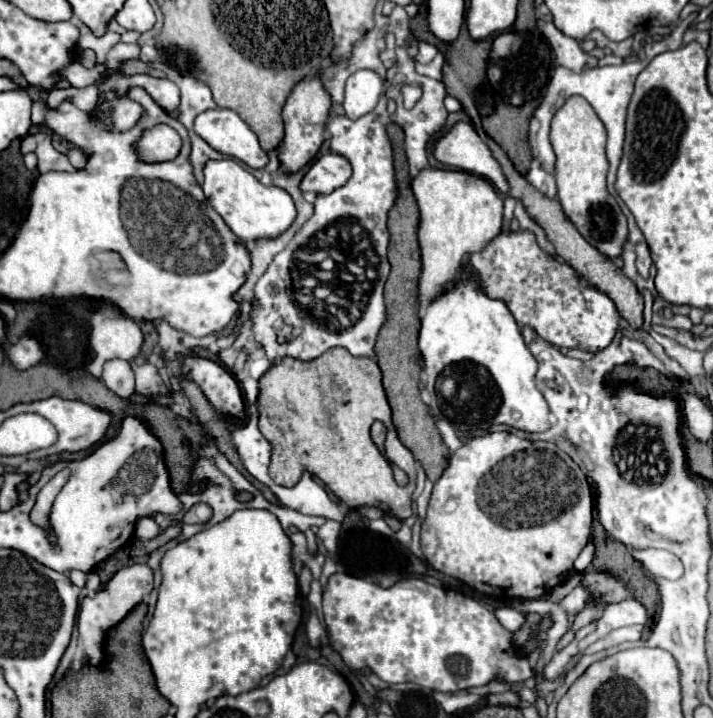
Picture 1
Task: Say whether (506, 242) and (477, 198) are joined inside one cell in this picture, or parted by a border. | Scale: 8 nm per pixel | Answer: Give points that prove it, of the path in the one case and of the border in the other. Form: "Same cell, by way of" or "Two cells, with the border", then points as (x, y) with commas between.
Two cells, with the border (470, 255), (484, 249), (485, 245), (489, 244), (489, 241), (492, 241), (502, 232)

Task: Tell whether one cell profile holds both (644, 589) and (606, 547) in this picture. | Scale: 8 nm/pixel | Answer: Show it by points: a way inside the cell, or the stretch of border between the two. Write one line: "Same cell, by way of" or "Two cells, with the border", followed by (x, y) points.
Same cell, by way of (629, 566)

